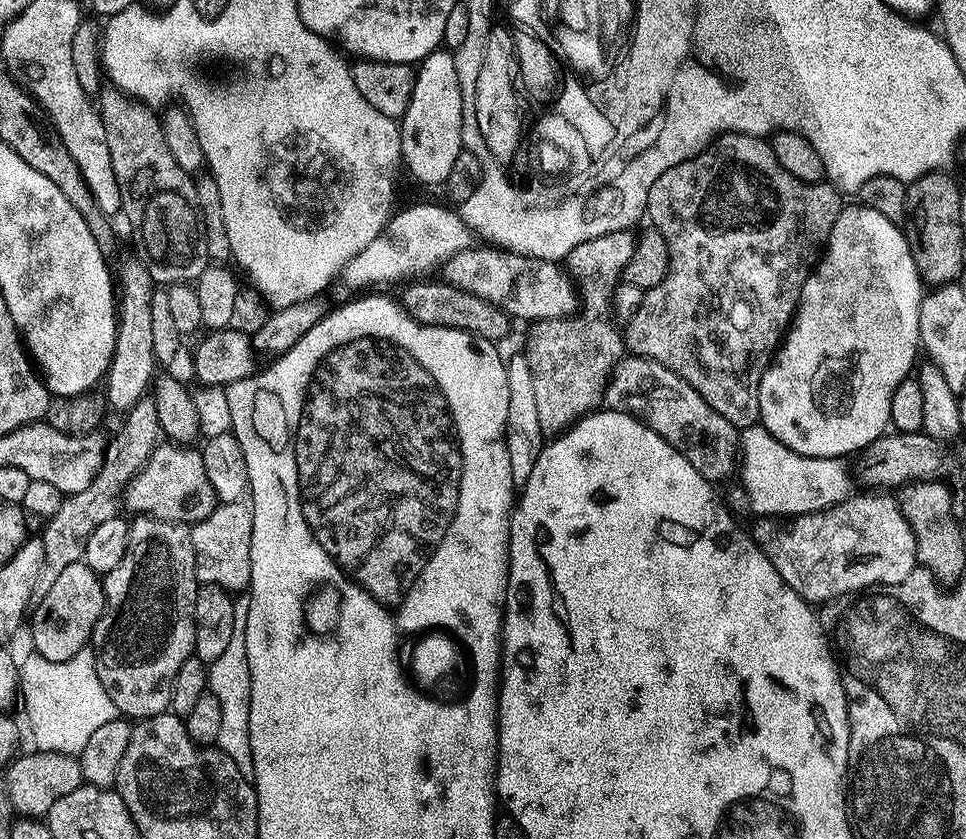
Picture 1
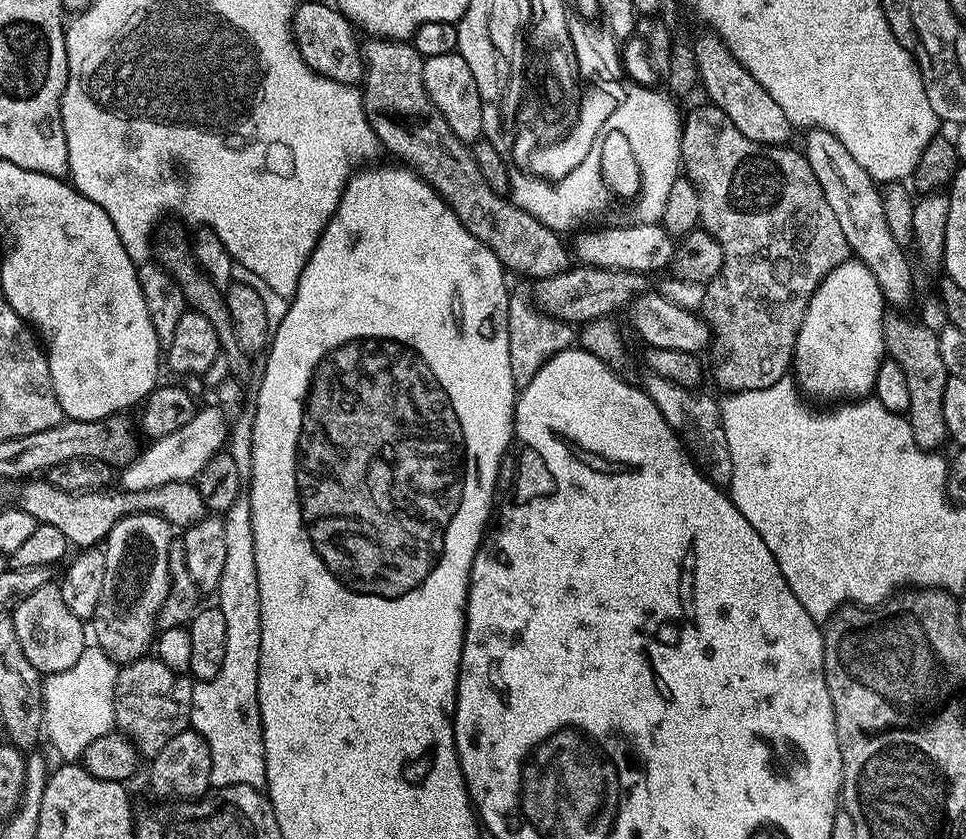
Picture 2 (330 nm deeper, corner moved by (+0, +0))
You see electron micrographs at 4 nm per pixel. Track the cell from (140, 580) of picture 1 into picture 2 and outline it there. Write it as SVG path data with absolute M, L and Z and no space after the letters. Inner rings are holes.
M135 512L122 518L103 541L106 579L102 594L90 621L90 632L96 635L95 647L101 648L117 665L132 664L147 657L158 632L158 613L166 602L172 573L168 555L172 552L174 529L160 516Z

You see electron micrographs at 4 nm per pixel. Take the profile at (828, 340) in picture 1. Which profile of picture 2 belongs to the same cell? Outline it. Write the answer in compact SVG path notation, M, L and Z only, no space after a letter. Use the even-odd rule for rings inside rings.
M849 258L843 260L838 266L834 266L830 274L822 278L818 290L814 290L806 306L802 326L798 330L791 371L794 373L794 379L801 393L813 401L844 402L849 398L867 397L878 378L878 366L886 358L882 334L885 315L884 296L880 292L874 274L870 274L870 270L862 261Z

